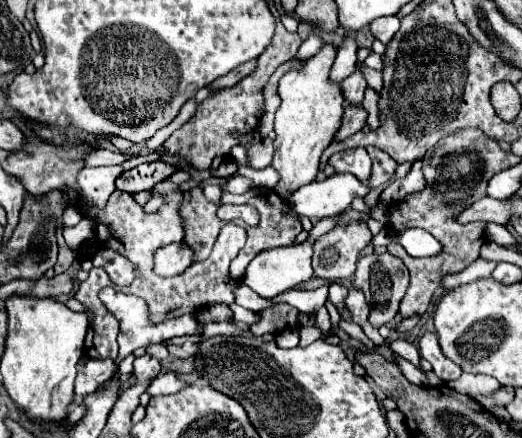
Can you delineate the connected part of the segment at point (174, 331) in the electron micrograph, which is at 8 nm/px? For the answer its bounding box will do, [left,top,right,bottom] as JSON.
[100,287,200,365]

